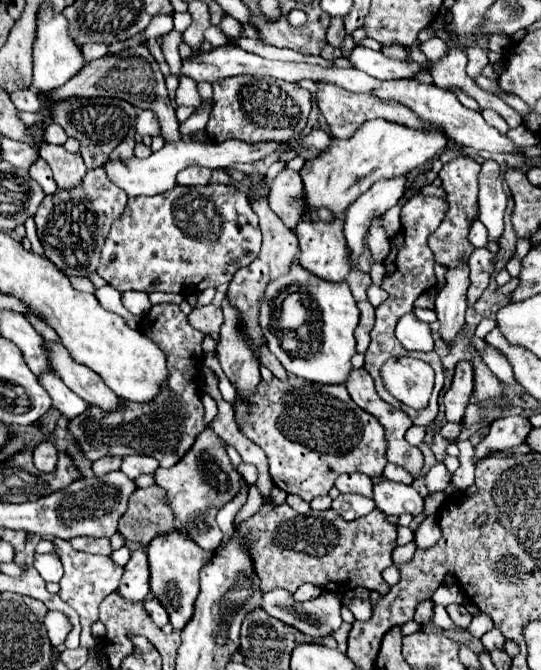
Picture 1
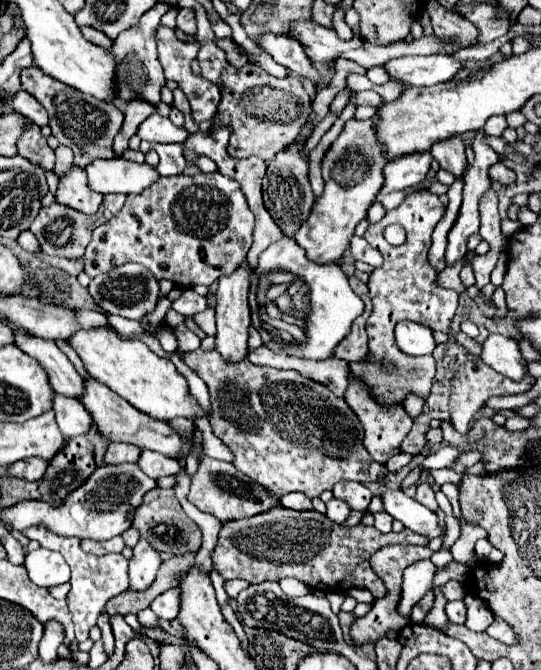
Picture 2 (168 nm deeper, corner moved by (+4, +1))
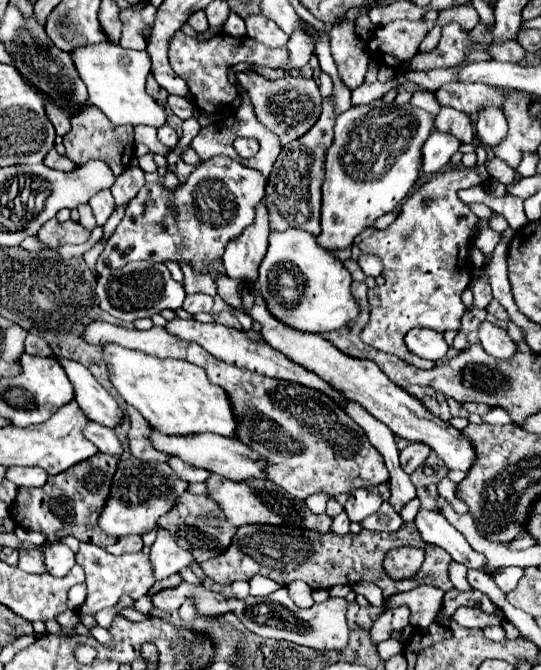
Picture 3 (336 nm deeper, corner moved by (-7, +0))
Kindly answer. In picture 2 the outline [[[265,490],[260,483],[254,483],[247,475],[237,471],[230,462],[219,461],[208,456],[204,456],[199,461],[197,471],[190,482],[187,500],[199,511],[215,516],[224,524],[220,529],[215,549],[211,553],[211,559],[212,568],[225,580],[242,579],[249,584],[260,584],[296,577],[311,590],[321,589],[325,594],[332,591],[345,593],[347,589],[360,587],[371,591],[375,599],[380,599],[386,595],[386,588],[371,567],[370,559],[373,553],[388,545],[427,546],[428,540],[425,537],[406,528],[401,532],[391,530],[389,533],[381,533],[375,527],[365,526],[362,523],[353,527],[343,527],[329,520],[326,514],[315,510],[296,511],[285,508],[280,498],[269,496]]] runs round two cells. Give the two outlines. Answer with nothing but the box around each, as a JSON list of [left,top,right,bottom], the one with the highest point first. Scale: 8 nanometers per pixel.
[[187,456,282,524],[211,506,428,599]]

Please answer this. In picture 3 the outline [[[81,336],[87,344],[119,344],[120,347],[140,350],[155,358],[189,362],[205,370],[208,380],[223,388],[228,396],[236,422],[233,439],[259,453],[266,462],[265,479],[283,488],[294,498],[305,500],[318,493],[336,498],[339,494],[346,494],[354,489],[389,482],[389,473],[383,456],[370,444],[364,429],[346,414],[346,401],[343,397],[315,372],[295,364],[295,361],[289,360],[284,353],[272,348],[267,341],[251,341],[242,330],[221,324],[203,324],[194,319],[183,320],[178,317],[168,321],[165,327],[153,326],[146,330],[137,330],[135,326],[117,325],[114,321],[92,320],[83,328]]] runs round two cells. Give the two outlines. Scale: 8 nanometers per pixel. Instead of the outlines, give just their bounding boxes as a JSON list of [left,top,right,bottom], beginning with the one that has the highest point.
[[165,318,346,407],[81,319,389,500]]

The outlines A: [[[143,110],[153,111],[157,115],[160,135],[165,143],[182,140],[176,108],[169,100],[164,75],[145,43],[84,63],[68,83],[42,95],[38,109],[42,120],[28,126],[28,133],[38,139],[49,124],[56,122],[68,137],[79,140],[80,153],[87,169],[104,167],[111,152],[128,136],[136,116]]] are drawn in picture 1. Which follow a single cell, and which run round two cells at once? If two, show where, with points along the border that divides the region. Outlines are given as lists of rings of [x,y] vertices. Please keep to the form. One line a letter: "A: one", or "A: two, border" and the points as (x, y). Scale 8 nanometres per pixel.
A: two, border (138, 112), (131, 103), (119, 97), (72, 97), (60, 101), (50, 110), (52, 121)

